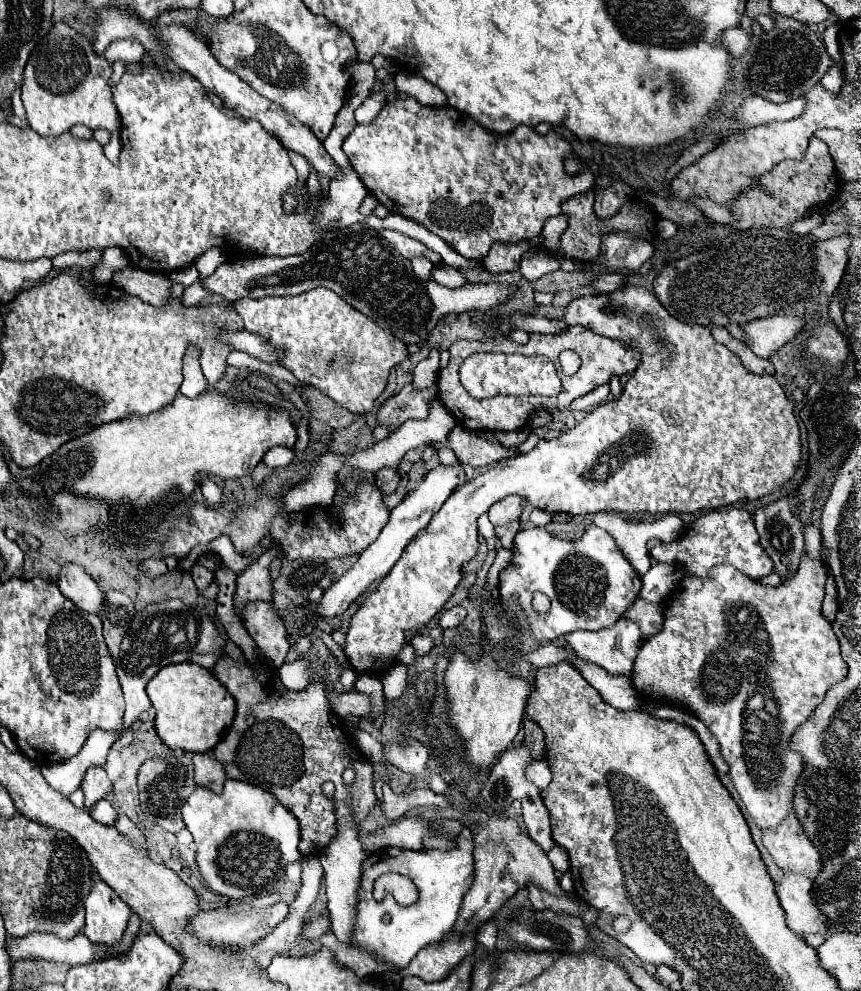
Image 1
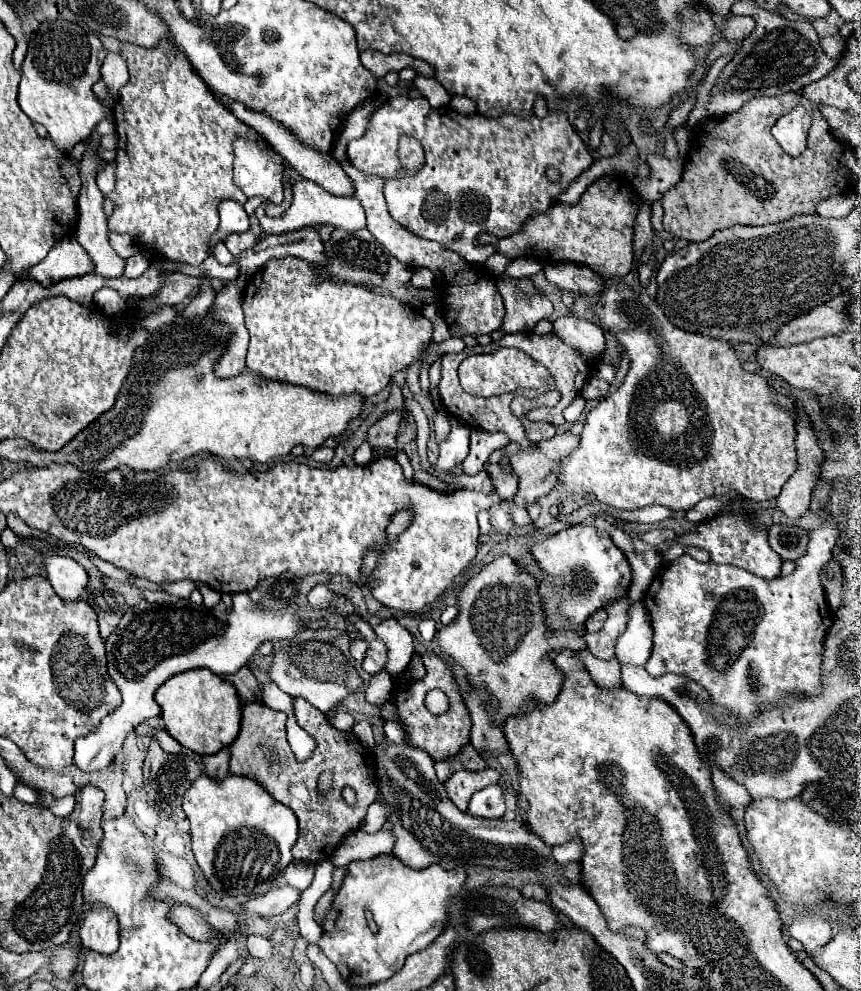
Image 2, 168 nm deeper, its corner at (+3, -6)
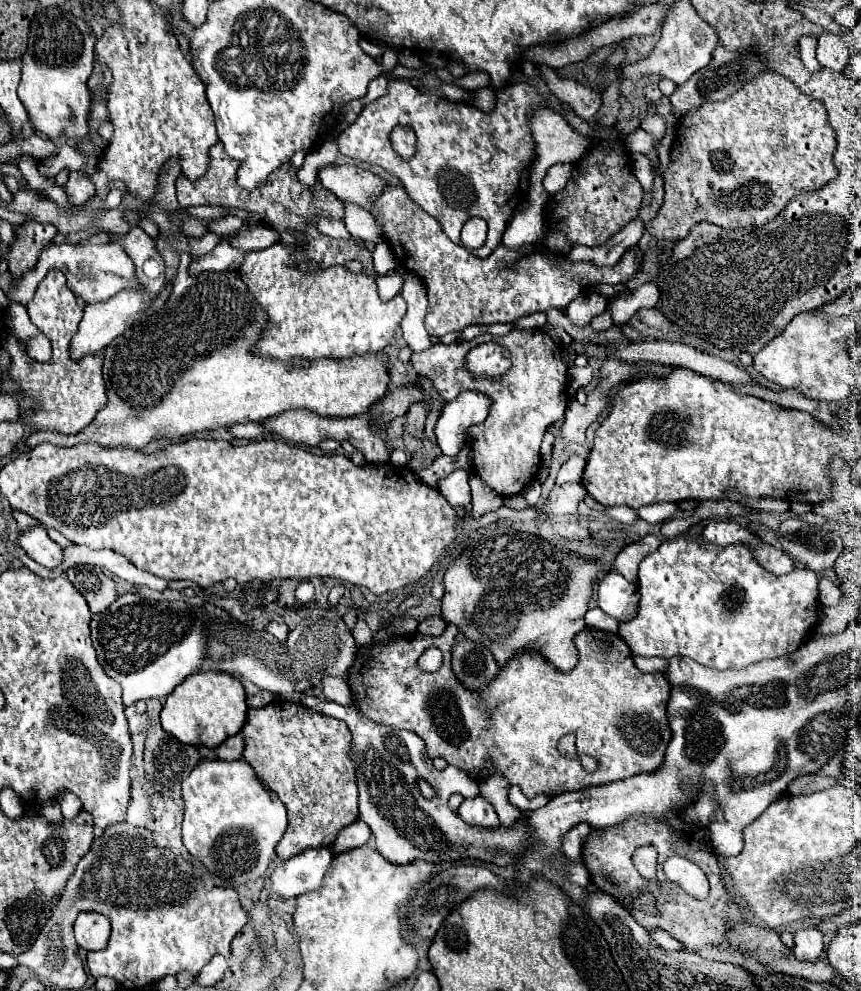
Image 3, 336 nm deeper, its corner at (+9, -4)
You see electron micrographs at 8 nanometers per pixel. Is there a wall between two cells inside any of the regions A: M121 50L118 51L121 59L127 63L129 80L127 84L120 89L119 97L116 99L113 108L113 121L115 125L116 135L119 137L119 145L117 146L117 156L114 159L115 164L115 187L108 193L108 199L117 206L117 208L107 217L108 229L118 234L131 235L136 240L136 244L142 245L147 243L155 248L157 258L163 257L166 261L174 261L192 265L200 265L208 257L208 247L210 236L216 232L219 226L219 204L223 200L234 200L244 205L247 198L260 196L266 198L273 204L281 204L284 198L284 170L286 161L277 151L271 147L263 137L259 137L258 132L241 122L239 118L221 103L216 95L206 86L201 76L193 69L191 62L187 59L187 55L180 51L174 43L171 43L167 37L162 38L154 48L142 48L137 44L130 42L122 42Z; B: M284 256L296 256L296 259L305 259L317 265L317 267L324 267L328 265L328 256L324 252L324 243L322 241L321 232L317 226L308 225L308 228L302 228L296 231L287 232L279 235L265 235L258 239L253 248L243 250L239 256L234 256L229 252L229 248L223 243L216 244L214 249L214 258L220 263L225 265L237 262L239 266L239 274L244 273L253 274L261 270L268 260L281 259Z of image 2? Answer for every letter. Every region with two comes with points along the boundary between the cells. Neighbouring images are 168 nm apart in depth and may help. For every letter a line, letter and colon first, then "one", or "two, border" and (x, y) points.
A: two, border (260, 137), (258, 140), (254, 140), (240, 134), (232, 141), (232, 180), (247, 197)
B: one

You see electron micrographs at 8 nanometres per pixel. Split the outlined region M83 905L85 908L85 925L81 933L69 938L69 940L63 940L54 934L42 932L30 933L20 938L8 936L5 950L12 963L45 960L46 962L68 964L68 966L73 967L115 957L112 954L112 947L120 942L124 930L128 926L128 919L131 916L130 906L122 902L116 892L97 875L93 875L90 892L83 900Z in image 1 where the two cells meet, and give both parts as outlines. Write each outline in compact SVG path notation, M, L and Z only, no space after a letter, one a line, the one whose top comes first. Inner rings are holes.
M97 875L83 900L85 925L82 932L89 942L113 947L120 942L128 926L131 908Z
M42 932L30 933L20 938L8 936L6 938L5 950L12 963L45 960L46 962L68 964L70 967L105 961L108 958L115 957L112 954L112 947L106 946L105 944L93 944L93 942L89 942L83 932L76 934L74 937L69 938L69 940L63 940L63 938L58 938L54 934Z

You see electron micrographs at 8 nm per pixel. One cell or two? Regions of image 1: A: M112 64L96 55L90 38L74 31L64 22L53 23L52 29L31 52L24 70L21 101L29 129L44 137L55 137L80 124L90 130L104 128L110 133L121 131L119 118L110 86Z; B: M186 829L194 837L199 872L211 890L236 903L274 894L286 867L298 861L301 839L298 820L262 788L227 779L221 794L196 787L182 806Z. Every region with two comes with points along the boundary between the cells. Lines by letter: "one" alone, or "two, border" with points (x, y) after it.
A: one
B: one

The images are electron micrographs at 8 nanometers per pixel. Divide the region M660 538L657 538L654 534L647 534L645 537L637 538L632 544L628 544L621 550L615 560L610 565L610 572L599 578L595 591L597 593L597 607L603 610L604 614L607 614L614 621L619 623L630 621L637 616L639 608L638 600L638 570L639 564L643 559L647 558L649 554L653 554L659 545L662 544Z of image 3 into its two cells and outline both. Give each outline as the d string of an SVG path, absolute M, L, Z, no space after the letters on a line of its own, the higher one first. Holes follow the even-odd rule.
M647 534L645 537L637 538L632 544L628 544L621 550L615 560L610 565L610 571L618 572L624 576L631 584L638 581L639 564L649 554L653 554L659 545L662 544L660 538L654 534Z
M610 571L599 578L595 591L597 607L614 621L630 621L639 608L638 589L618 572Z

